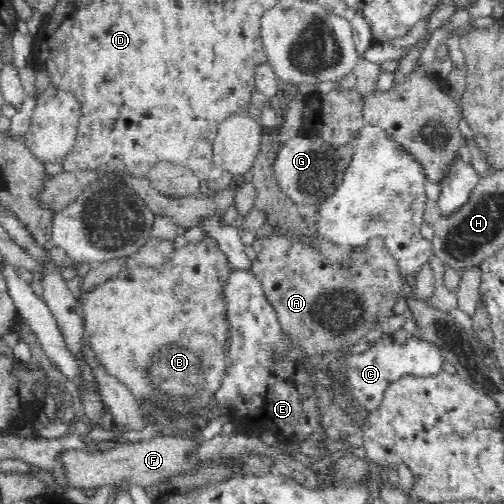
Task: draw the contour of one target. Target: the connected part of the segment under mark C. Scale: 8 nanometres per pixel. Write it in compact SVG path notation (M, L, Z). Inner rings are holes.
M418 336L396 344L394 338L382 338L362 354L347 356L346 375L357 402L368 412L375 411L385 399L385 390L404 377L426 377L439 374L445 360L440 350Z

